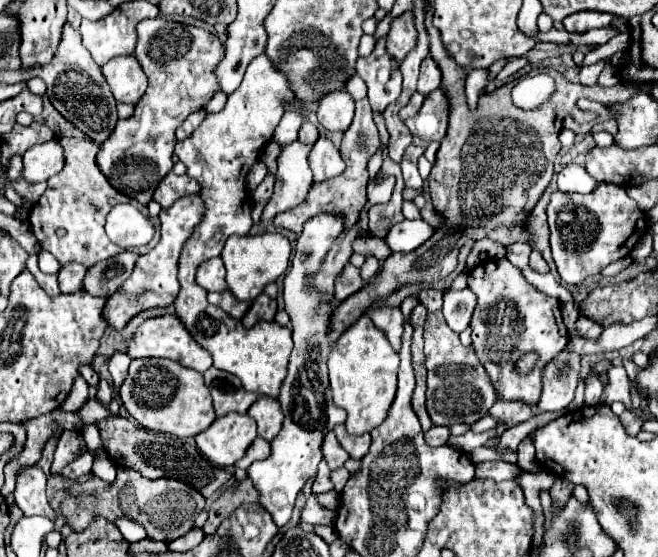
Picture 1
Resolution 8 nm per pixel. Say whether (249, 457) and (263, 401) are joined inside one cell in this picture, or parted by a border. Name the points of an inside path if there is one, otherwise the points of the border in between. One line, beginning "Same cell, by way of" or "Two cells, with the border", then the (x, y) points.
Two cells, with the border (257, 437), (263, 438), (264, 440), (270, 442)

